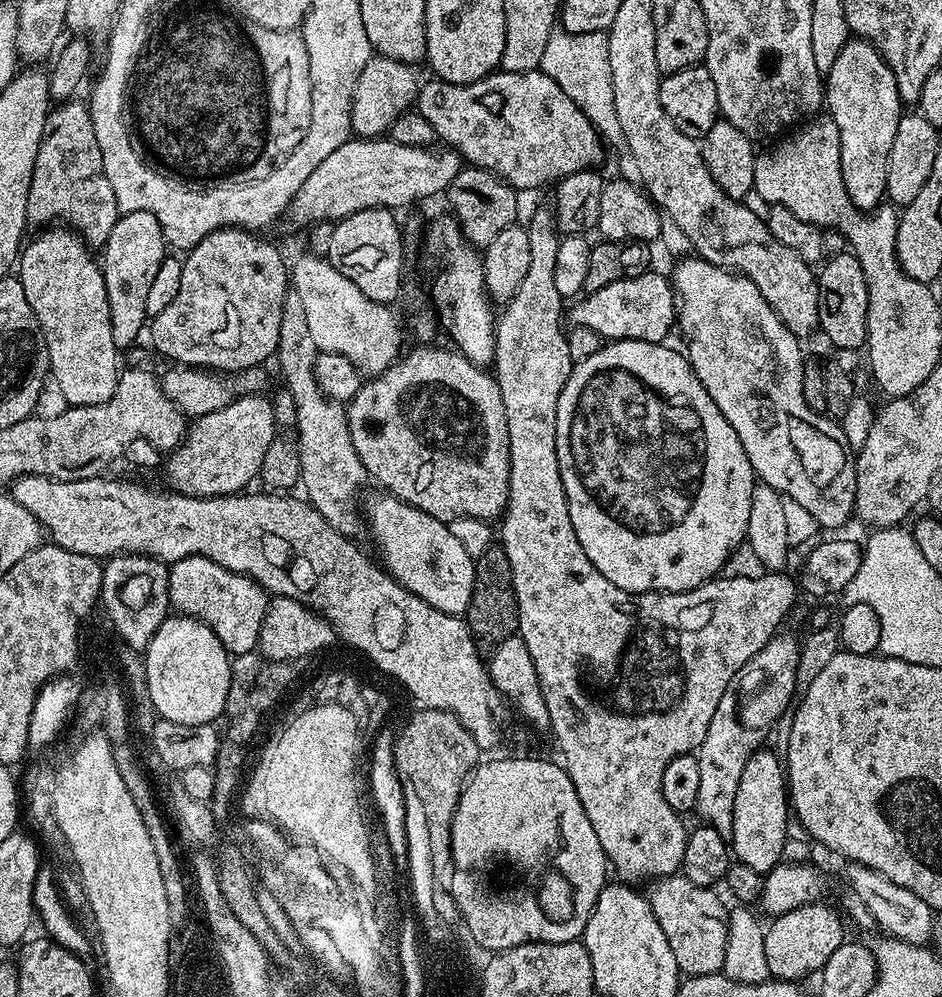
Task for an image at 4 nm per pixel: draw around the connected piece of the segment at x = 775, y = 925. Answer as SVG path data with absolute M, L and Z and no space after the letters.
M817 902L807 904L798 910L790 910L786 914L775 917L765 927L764 945L766 946L766 962L768 963L768 971L773 977L781 980L796 980L804 978L800 976L808 976L819 973L820 969L830 958L830 954L834 954L834 950L838 950L840 944L845 943L846 936L840 929L840 916L832 908L827 908L827 903Z

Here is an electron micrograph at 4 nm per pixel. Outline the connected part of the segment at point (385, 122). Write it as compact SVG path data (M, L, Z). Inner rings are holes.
M374 54L368 59L366 66L362 66L362 74L358 74L358 82L352 95L351 131L357 137L383 137L394 121L415 105L422 83L421 77L416 77L416 71L411 64L403 64L394 58L379 54Z

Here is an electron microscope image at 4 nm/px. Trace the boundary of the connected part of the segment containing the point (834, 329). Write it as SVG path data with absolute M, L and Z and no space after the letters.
M843 251L837 256L829 255L816 277L819 331L824 332L825 338L836 348L863 349L868 338L866 278L863 277L858 258L851 251Z

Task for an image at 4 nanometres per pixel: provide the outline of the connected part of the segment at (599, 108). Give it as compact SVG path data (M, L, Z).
M555 28L546 42L542 54L539 71L554 80L562 87L566 96L578 105L590 118L593 126L601 136L601 141L616 156L616 168L619 179L630 182L631 185L641 185L642 174L639 173L638 162L626 143L626 136L619 125L618 114L615 113L613 76L610 70L609 46L605 33L572 34L563 29Z

